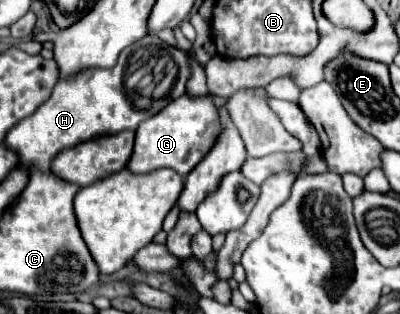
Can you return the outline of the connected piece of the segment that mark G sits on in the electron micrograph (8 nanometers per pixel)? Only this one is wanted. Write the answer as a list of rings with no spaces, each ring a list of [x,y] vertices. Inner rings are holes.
[[[181,96],[173,100],[173,104],[163,108],[157,116],[139,124],[139,128],[135,130],[135,146],[127,170],[131,170],[133,174],[147,174],[159,168],[171,168],[177,174],[187,176],[191,168],[195,168],[213,146],[217,130],[217,108],[213,106],[209,96]]]

